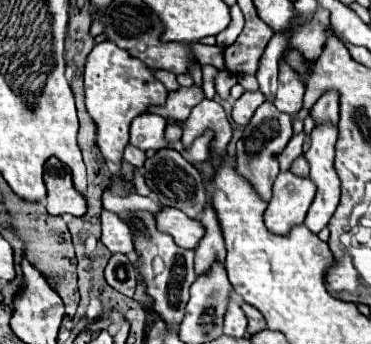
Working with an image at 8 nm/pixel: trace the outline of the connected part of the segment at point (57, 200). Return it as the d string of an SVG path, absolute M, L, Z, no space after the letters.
M48 158L44 164L44 184L48 188L46 210L50 214L82 216L86 212L86 200L74 190L70 170L58 160Z

